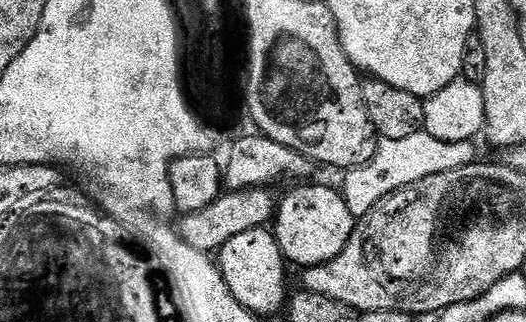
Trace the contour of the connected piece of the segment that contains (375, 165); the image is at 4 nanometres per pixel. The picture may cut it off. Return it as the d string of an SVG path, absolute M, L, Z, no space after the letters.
M425 131L416 135L408 135L408 139L379 140L376 155L368 163L349 170L340 184L342 198L348 203L348 211L352 211L355 219L361 219L382 197L394 193L397 189L408 187L428 175L436 175L440 171L448 171L456 167L475 164L474 141L457 141L448 143L428 135Z

